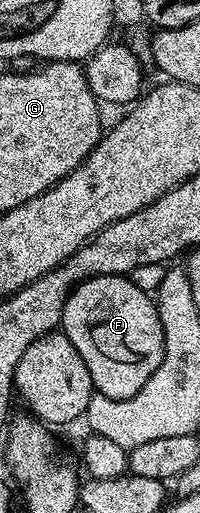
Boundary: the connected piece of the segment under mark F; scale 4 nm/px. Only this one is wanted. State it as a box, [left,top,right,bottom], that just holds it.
[60,276,164,398]

